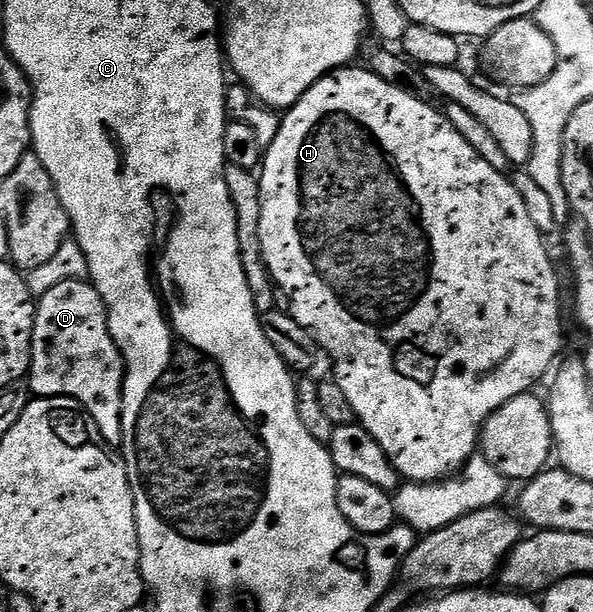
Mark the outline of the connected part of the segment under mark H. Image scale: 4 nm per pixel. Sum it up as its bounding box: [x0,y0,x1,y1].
[260,66,563,484]

